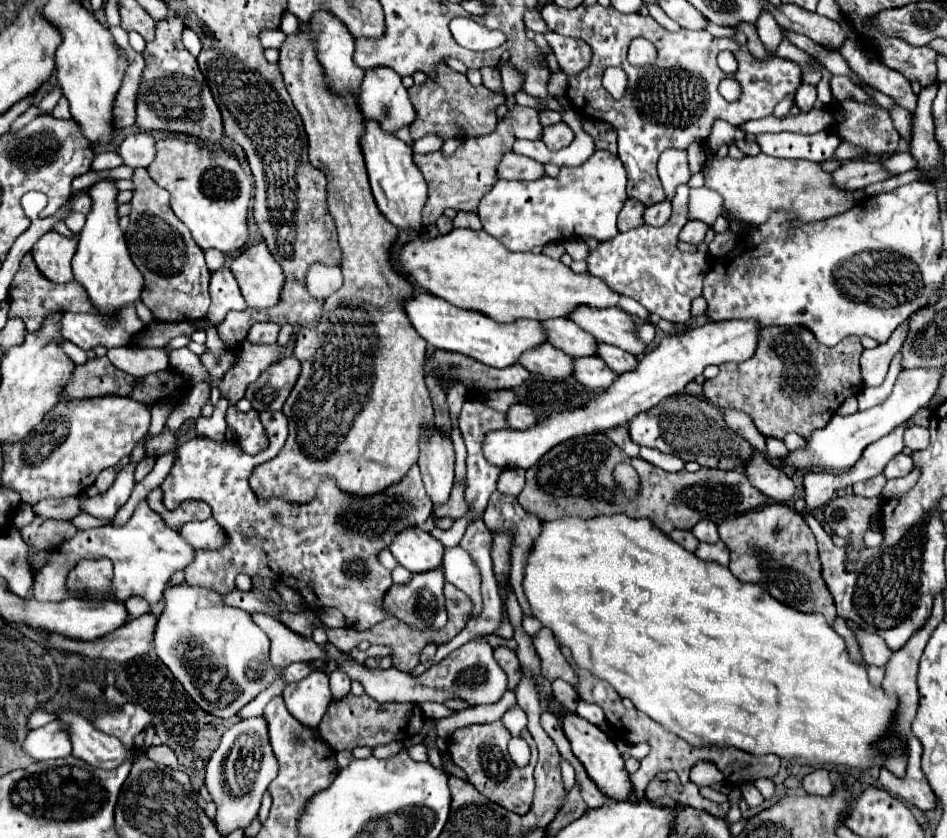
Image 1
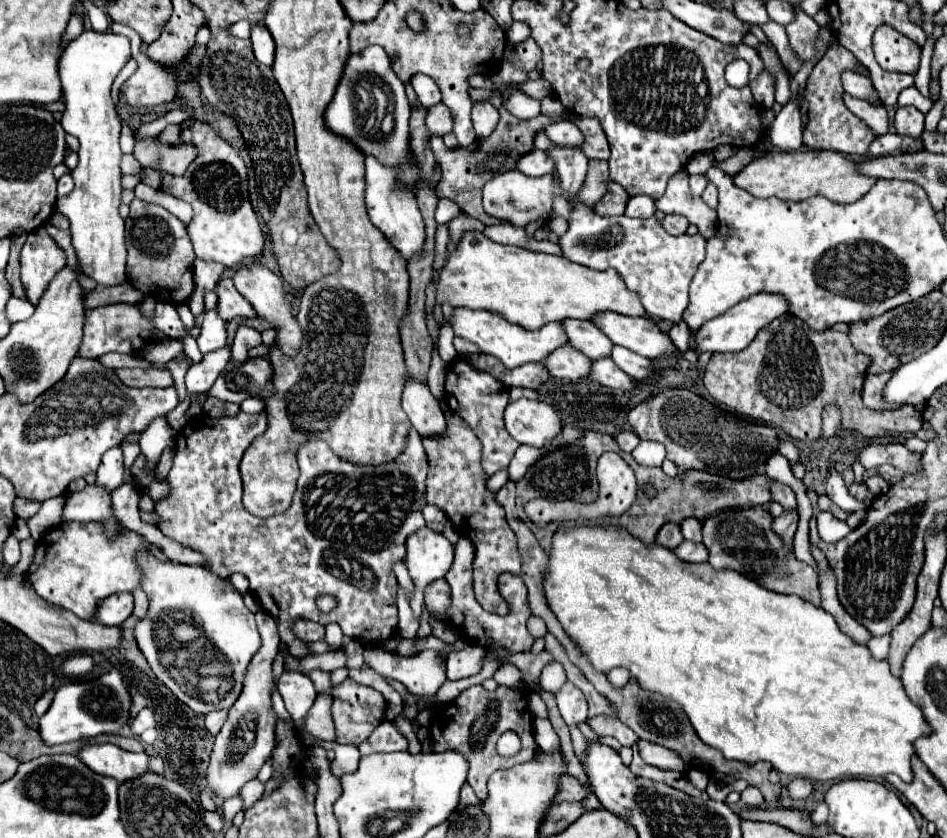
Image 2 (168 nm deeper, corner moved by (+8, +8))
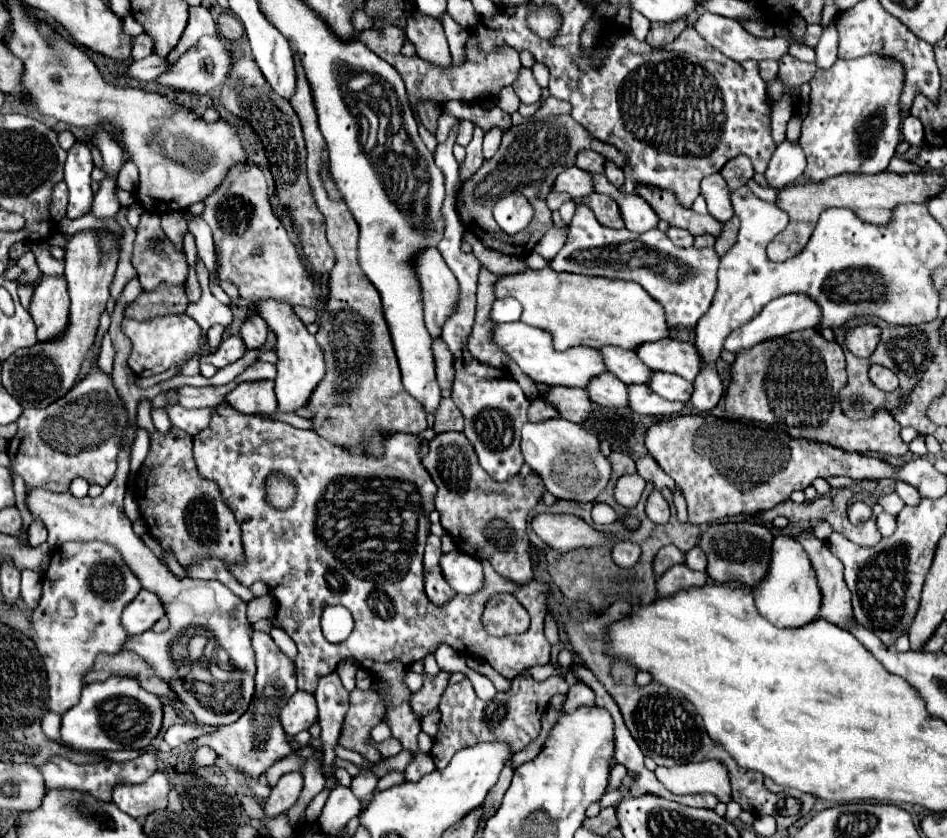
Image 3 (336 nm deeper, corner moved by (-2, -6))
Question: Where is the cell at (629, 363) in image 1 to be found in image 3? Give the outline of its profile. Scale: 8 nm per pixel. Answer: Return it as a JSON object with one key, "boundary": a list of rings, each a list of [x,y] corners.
{"boundary":[[[653,372],[649,386],[655,394],[659,394],[667,400],[677,400],[677,402],[689,402],[689,398],[693,394],[691,382],[687,382],[681,376],[665,374],[665,372]]]}

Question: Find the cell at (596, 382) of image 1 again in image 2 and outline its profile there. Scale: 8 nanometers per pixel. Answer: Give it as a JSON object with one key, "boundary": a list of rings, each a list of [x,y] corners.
{"boundary":[[[611,358],[593,360],[589,378],[603,386],[611,386],[611,388],[619,388],[619,390],[629,390],[633,386],[633,378],[629,374],[625,374],[621,368],[617,368]]]}

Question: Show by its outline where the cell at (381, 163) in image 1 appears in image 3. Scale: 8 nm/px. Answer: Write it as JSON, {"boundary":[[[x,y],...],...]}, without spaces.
{"boundary":[[[437,248],[423,250],[415,260],[415,272],[423,290],[425,324],[433,340],[441,336],[441,324],[457,306],[457,278],[437,252]]]}

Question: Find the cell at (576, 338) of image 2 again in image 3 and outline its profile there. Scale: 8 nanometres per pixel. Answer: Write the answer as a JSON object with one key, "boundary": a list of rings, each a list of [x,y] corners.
{"boundary":[[[605,346],[601,348],[601,356],[605,360],[605,366],[611,374],[615,374],[625,384],[649,384],[649,376],[653,370],[643,364],[635,352],[617,348],[617,346]]]}

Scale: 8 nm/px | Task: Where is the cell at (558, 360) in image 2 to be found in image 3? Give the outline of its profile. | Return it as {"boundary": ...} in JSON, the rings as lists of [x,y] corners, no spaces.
{"boundary":[[[605,372],[599,378],[593,378],[593,382],[587,386],[587,392],[597,406],[605,406],[605,408],[629,406],[627,404],[627,394],[629,394],[627,386],[609,372]]]}

